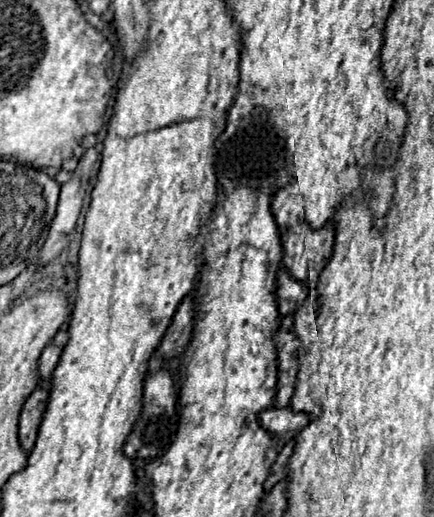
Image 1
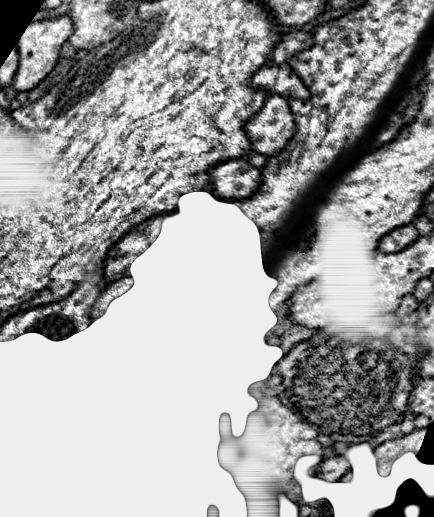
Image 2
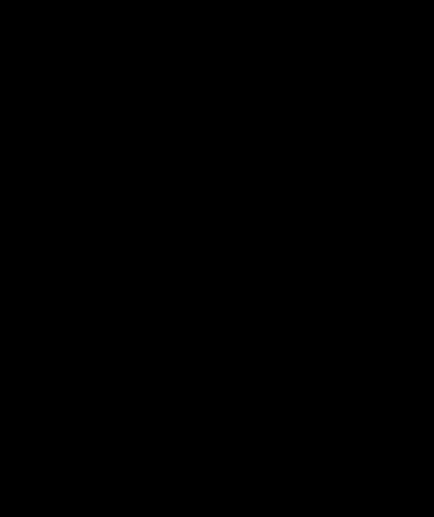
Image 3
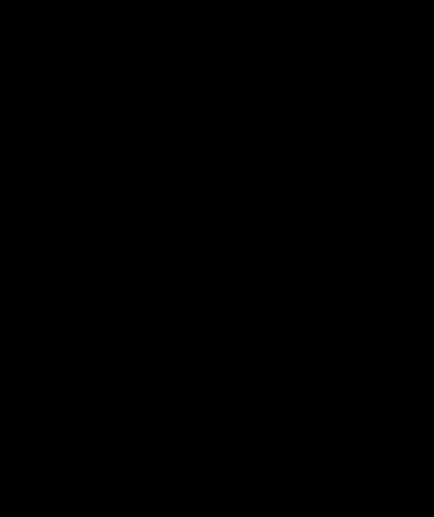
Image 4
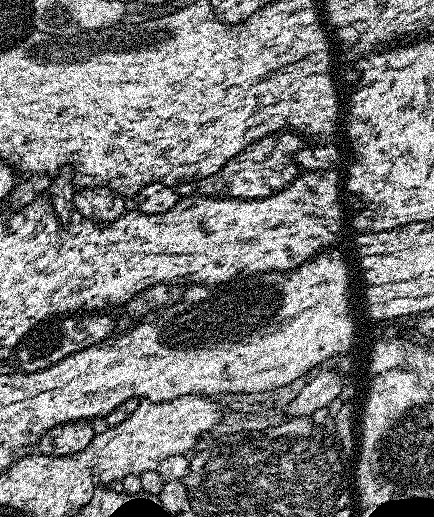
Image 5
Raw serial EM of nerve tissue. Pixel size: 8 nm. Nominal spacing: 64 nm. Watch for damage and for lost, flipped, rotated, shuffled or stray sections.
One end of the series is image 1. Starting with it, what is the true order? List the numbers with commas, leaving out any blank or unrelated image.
1, 5, 2

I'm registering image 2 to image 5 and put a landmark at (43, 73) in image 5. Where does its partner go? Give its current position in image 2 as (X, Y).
(176, 25)

